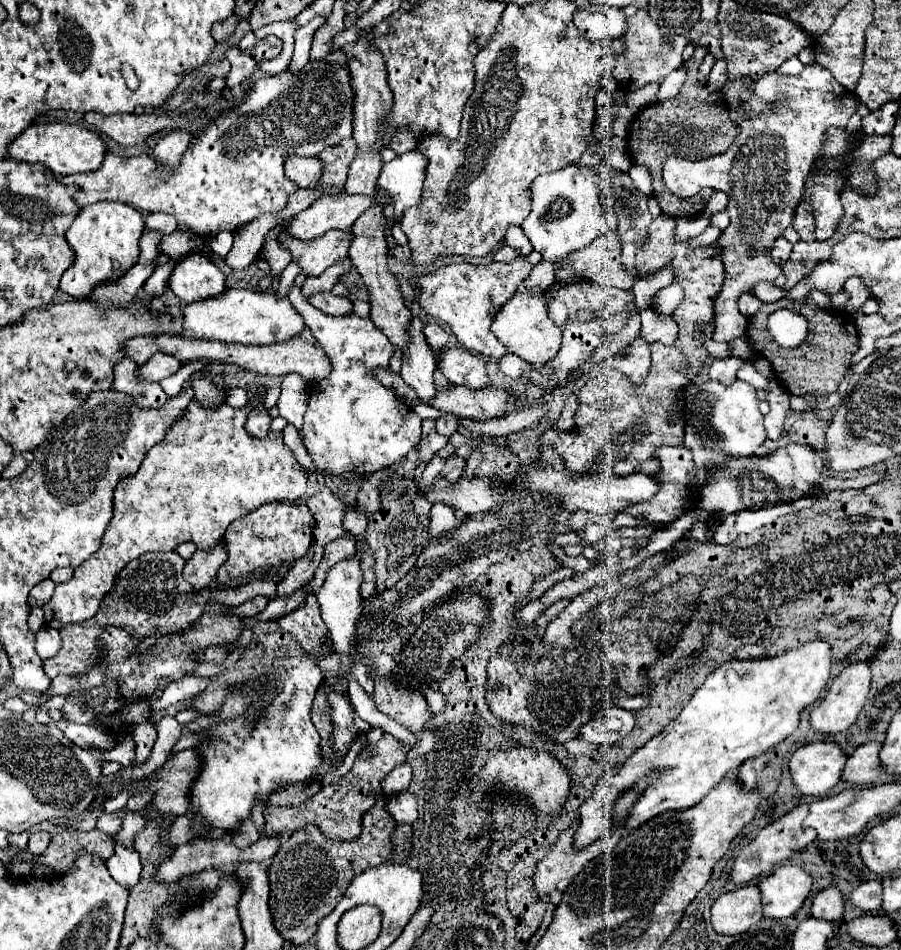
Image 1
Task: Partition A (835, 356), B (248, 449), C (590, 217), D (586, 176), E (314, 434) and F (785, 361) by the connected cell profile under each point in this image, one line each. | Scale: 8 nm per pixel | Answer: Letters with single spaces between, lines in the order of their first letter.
A F
B
C D
E

